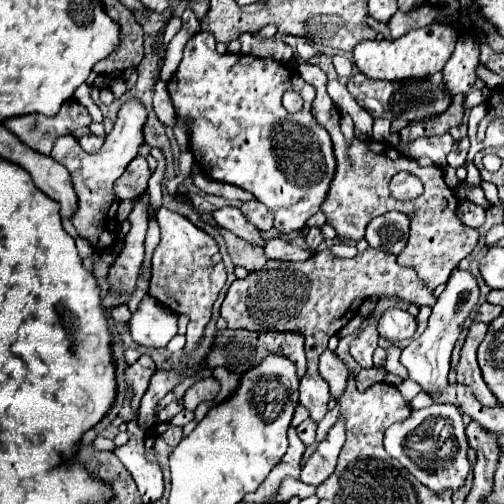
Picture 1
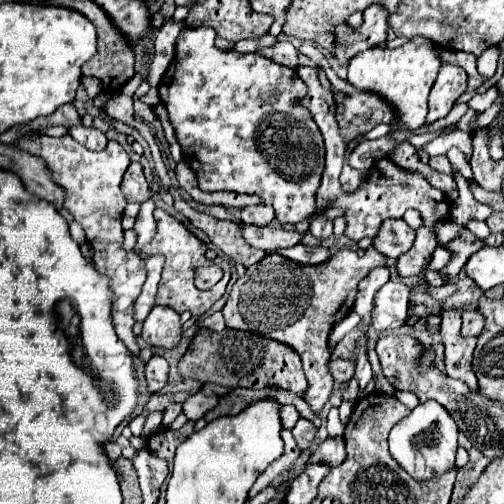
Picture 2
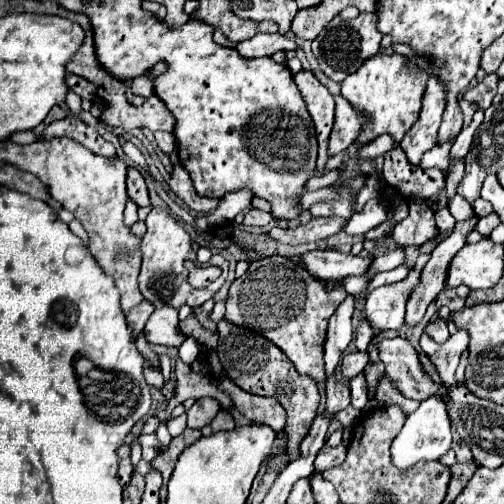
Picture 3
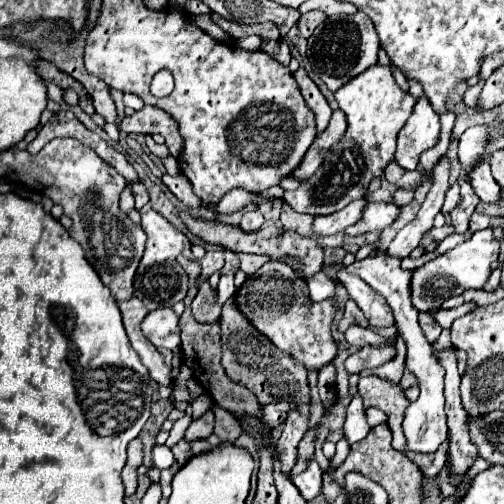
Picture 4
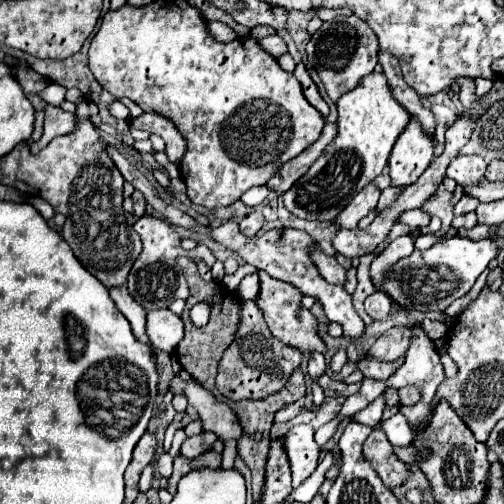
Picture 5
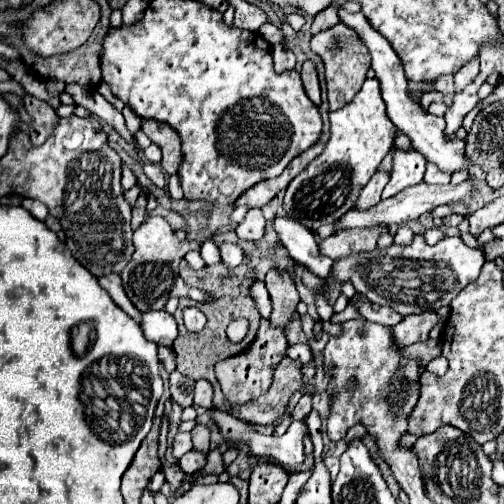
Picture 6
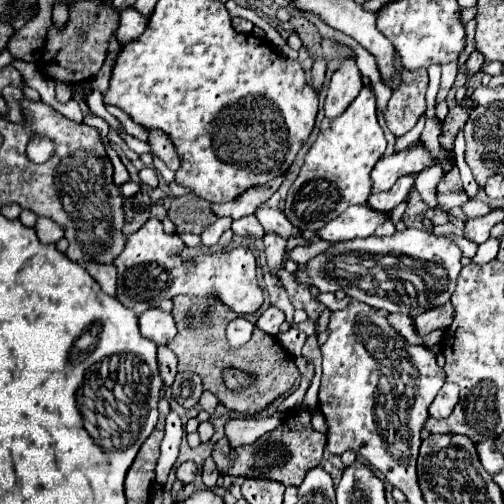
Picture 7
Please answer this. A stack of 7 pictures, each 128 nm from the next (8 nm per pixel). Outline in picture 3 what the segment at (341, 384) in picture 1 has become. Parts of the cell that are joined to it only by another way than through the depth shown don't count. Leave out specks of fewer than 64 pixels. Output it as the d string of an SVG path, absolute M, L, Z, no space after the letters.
M352 352L352 354L346 354L342 358L342 364L340 364L340 370L342 370L342 376L344 378L354 378L358 376L360 372L364 372L366 364L368 364L368 354L366 352Z

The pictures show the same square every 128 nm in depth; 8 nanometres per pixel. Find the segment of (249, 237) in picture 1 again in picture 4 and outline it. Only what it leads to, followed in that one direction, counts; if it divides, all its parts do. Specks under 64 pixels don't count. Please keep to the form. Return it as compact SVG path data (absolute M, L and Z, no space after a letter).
M360 198L356 202L350 202L340 212L334 212L334 214L328 214L328 216L318 216L314 220L314 232L326 236L326 234L336 234L336 232L356 224L362 218L362 210L364 210L366 204L368 204L366 198Z

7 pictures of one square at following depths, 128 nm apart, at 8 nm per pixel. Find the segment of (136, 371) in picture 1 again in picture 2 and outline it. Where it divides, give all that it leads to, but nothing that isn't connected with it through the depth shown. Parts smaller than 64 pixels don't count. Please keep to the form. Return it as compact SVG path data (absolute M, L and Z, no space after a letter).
M154 356L146 364L146 382L150 392L160 392L168 382L168 362L162 356Z

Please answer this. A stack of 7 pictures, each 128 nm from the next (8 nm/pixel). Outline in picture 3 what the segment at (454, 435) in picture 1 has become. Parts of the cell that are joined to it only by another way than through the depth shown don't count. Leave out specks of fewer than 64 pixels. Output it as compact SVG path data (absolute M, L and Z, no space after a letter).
M426 398L420 406L406 418L400 434L392 442L392 460L398 468L410 468L420 460L438 460L450 450L452 434L446 406L440 398Z

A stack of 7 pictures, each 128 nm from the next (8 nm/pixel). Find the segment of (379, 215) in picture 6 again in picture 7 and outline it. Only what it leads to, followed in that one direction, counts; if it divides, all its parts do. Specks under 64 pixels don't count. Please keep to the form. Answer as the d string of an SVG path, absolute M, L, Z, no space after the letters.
M352 206L346 208L338 218L316 230L316 236L330 242L342 242L352 238L366 238L372 236L374 230L386 220L388 216L376 216L376 212L368 212L368 208Z

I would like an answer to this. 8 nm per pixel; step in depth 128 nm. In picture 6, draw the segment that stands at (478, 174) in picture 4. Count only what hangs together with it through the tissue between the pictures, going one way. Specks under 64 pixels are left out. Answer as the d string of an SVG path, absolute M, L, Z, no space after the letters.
M338 8L338 16L340 16L340 22L344 22L348 28L352 28L352 30L360 36L360 40L366 44L366 48L368 48L368 52L370 52L370 56L372 56L372 70L376 72L376 80L380 82L380 90L382 90L382 98L384 98L384 104L386 104L386 110L388 110L388 118L390 118L404 134L408 134L410 140L412 140L412 144L414 144L414 148L416 148L420 154L424 154L430 162L434 162L438 168L450 170L450 172L466 170L466 168L470 166L470 160L466 158L466 152L464 152L464 140L456 138L454 134L448 136L448 134L444 132L444 128L446 128L444 118L438 118L438 116L432 116L432 114L424 112L422 106L416 104L416 102L410 98L410 94L408 94L408 90L406 90L406 84L408 84L408 82L406 82L406 76L404 76L404 68L402 68L402 64L400 64L400 58L396 56L394 48L390 46L390 42L388 42L380 32L376 32L376 30L370 26L368 18L366 18L362 12L350 14L350 12Z

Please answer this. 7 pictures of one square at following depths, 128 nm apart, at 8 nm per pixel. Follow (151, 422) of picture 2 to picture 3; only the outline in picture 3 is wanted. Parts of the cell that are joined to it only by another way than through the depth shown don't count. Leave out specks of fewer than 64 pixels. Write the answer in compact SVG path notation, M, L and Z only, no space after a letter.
M180 358L175 365L177 389L174 397L167 403L167 411L170 413L178 405L188 398L199 399L209 396L217 399L223 409L233 407L230 397L220 391L214 381L202 373L193 372Z

